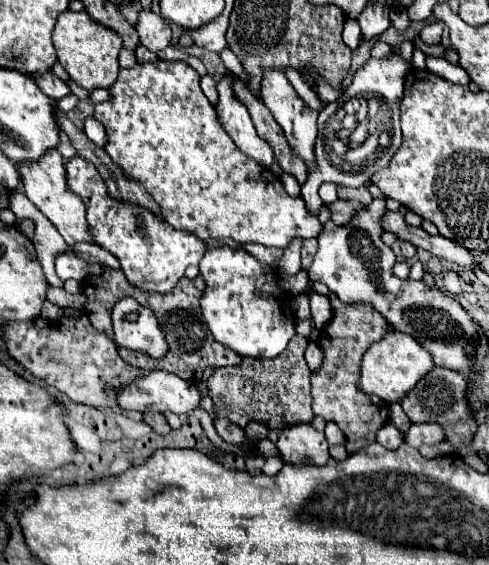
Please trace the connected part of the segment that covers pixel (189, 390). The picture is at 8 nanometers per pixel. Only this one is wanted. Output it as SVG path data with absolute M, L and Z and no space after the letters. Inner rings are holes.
M149 371L143 377L135 379L131 385L125 385L123 389L119 387L119 391L115 393L115 399L117 399L117 405L123 411L139 411L139 413L171 411L171 413L179 415L179 413L189 413L189 411L197 409L201 397L199 397L199 391L197 391L195 383L183 381L181 377L177 377L173 373L167 373L167 371Z

